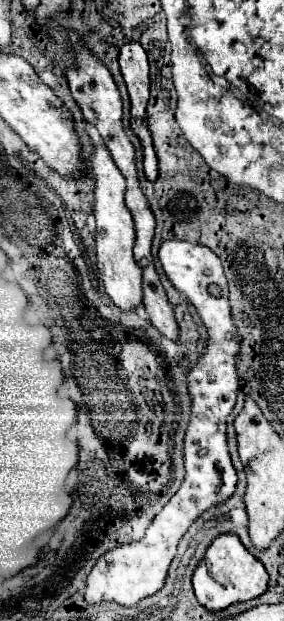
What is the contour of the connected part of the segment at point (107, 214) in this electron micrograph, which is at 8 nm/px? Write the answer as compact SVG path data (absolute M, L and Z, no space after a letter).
M93 146L91 156L91 178L95 180L95 208L93 216L97 220L95 230L95 252L97 252L97 268L105 282L107 296L111 302L123 310L133 312L137 306L143 304L143 290L141 290L141 268L133 258L135 246L135 230L133 230L133 216L125 206L125 178L117 170L115 162L111 160L109 152L103 146Z

